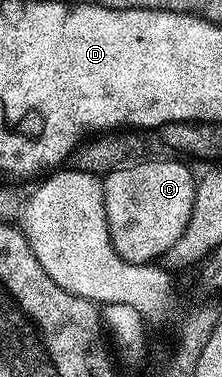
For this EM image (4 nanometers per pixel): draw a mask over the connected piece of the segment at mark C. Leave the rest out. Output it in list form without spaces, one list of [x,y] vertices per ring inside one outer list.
[[[179,158],[147,159],[115,167],[102,177],[105,218],[113,250],[125,262],[134,264],[149,264],[165,255],[169,246],[185,234],[195,201],[197,176],[191,173],[190,163]]]

